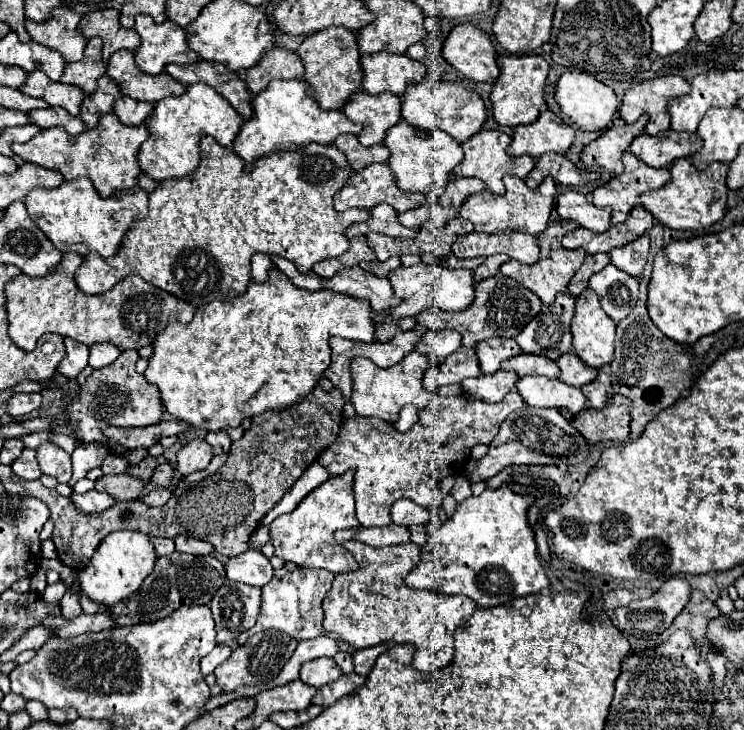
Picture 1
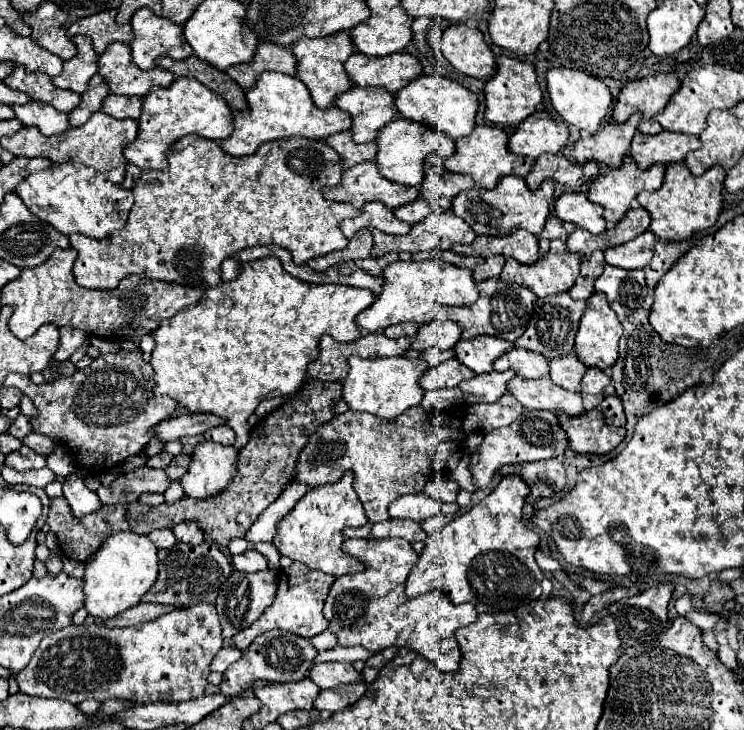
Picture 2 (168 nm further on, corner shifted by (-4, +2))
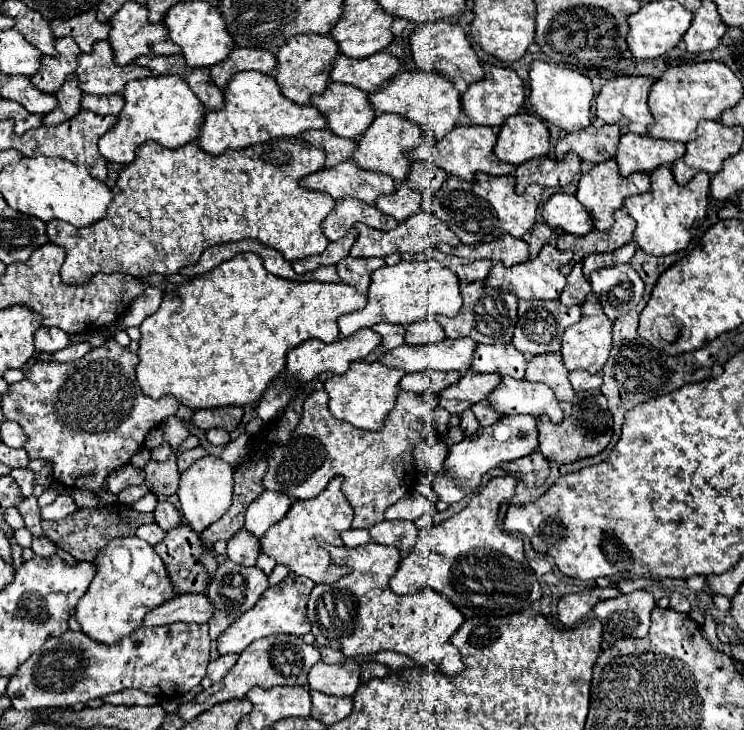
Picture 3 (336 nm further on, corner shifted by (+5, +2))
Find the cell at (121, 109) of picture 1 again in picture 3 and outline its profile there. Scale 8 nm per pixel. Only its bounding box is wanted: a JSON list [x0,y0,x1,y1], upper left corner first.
[82,95,124,115]

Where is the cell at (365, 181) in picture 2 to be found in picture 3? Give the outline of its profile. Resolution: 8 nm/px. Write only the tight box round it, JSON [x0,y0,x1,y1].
[300,159,396,205]

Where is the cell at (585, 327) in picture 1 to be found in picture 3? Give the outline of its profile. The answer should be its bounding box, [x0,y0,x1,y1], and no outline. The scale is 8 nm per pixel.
[562,293,612,373]

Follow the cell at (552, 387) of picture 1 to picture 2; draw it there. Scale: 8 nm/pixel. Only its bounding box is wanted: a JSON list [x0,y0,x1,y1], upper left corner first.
[509,377,583,417]

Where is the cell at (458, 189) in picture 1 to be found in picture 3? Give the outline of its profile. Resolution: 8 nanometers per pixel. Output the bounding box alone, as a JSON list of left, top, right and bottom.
[376,161,446,221]

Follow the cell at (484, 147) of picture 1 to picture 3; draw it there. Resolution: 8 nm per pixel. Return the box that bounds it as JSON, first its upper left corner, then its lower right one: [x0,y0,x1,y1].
[406,125,514,179]

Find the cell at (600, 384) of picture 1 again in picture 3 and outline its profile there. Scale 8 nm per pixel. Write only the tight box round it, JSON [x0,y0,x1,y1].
[570,369,602,391]

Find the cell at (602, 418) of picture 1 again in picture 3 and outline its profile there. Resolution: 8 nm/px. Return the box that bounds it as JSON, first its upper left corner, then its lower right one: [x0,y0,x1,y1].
[536,393,612,463]

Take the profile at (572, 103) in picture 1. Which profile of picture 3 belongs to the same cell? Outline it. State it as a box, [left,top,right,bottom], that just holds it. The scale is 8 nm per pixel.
[528,61,594,133]

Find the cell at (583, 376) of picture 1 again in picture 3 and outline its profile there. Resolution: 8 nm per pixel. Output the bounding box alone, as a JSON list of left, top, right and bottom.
[524,353,574,401]

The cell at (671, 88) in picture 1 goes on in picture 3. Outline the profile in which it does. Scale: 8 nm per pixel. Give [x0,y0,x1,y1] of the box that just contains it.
[596,77,654,135]

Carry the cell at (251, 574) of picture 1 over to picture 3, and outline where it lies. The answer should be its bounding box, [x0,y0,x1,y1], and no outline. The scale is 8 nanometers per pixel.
[226,527,260,567]

